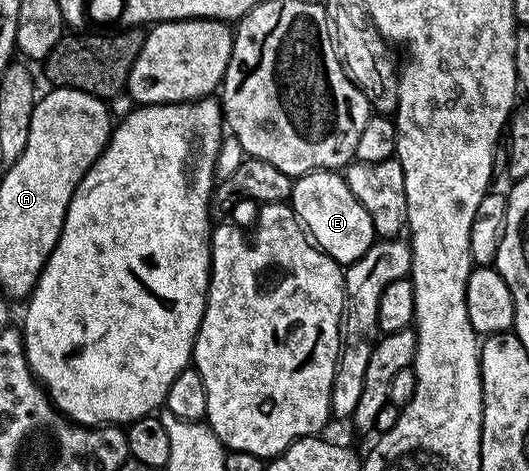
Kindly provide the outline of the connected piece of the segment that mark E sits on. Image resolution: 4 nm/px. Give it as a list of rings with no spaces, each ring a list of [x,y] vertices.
[[[310,170],[307,174],[298,175],[291,183],[289,205],[311,241],[344,268],[361,260],[377,240],[369,212],[365,212],[365,208],[361,208],[361,200],[349,192],[349,184],[342,173]]]

